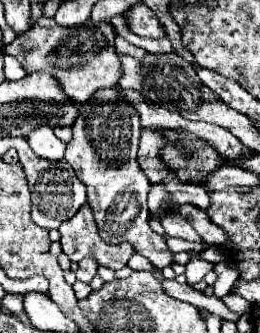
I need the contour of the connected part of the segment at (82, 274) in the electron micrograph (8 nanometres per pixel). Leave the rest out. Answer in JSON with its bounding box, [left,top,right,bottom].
[77,258,97,284]

